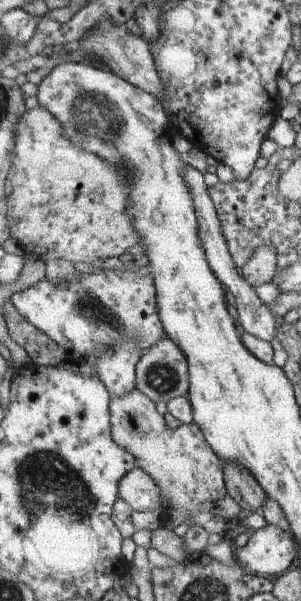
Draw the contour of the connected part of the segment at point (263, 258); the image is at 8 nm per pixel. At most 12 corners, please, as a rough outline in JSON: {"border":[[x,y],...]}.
{"border":[[261,247],[240,269],[255,289],[273,282],[278,258]]}

